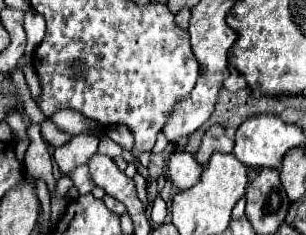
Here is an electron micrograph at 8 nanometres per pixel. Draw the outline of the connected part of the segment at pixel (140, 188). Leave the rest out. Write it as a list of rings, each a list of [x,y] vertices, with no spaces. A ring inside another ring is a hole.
[[[139,172],[133,176],[133,182],[135,182],[135,190],[137,190],[137,196],[139,196],[139,200],[143,202],[143,208],[147,208],[149,206],[149,200],[147,200],[147,182],[145,182],[145,178],[141,176],[141,178],[137,178],[137,176],[141,176]]]

